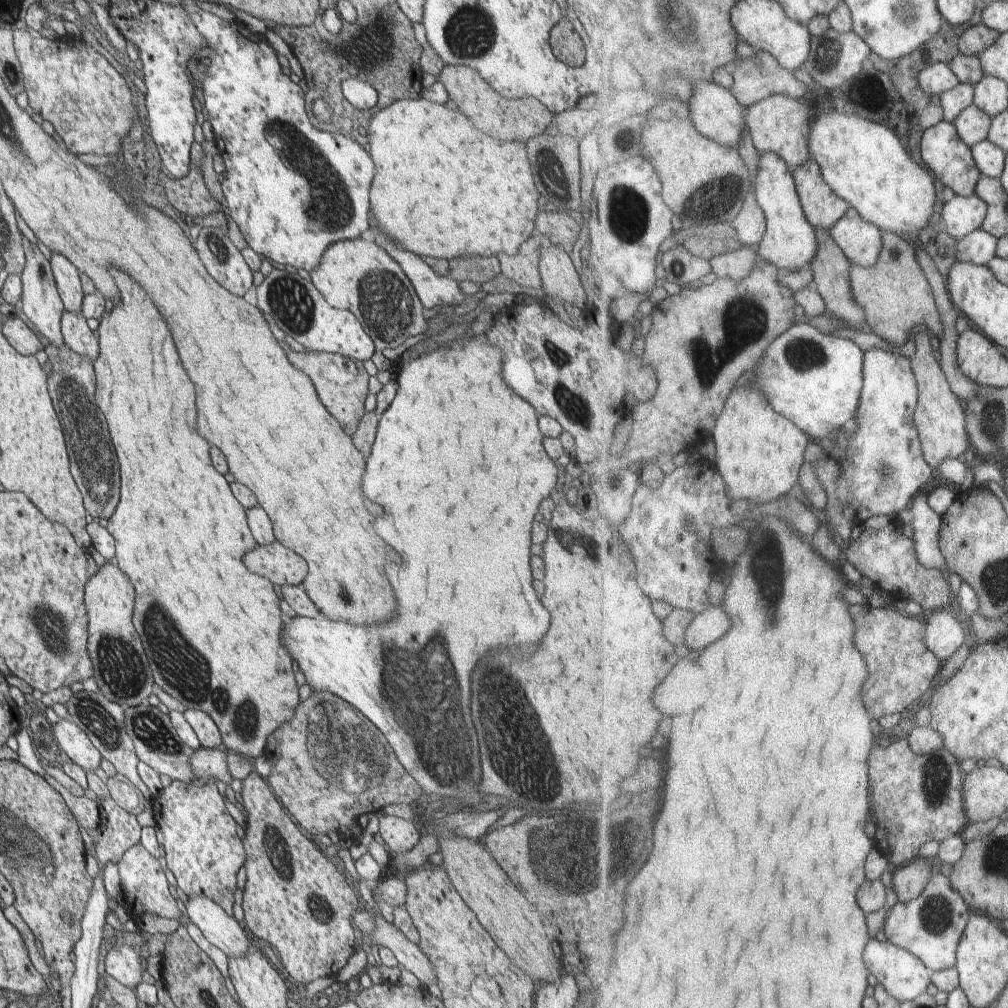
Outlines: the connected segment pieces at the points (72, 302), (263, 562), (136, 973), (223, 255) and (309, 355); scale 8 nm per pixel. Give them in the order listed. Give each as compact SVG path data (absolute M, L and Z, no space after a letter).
M52 253L49 261L65 310L80 313L85 293L79 270L70 260L58 253Z
M278 541L256 545L243 556L246 568L268 578L274 586L302 585L308 574L306 561Z
M116 941L109 944L104 958L105 972L121 985L135 990L142 982L143 967L139 950Z
M219 227L201 229L193 246L210 276L234 296L244 296L252 284L252 271L240 250Z
M280 342L280 346L286 350L288 360L300 368L302 372L308 374L308 378L312 380L320 402L324 404L324 408L334 416L334 418L342 424L344 432L350 436L356 432L360 419L365 415L364 402L368 396L368 372L364 367L364 362L346 358L338 353L321 353L318 351L296 352L284 342Z

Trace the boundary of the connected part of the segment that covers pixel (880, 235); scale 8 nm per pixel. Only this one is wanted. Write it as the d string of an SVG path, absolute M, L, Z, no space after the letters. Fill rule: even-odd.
M852 206L832 232L853 261L874 266L880 260L885 245L885 230L868 222L856 207Z

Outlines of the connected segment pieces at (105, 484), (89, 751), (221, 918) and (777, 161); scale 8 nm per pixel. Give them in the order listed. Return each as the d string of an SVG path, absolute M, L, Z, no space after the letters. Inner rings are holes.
M65 342L60 346L49 343L45 352L52 366L47 387L66 435L72 478L75 478L76 486L79 486L80 494L83 494L87 514L109 520L120 498L121 472L118 472L118 458L104 426L104 414L95 401L93 360L73 351Z
M61 719L52 725L58 746L68 754L70 761L81 766L85 771L100 767L103 756L92 741L69 719Z
M203 894L188 897L184 904L184 921L196 924L210 944L220 948L228 958L247 953L251 941L246 938L246 929L221 906Z
M763 152L755 176L755 188L769 222L767 237L759 246L762 258L775 262L785 271L807 269L819 253L819 231L808 218L793 166L777 152Z

